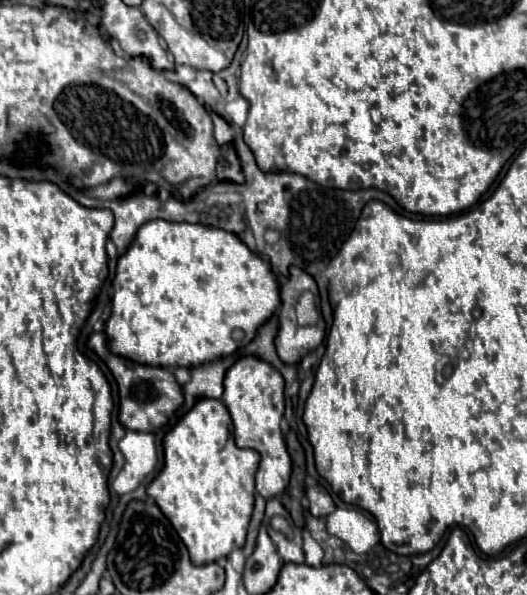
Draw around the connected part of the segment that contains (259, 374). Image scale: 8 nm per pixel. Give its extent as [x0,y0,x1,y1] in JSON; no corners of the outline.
[223,355,291,497]

